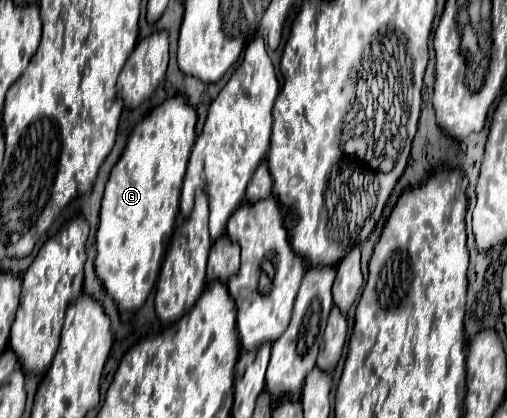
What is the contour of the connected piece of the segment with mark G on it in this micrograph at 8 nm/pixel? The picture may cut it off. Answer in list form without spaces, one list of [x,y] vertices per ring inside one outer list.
[[[175,96],[165,100],[161,106],[153,108],[151,114],[135,126],[135,130],[127,140],[123,156],[111,170],[103,204],[101,204],[101,222],[97,230],[97,242],[95,242],[97,246],[95,272],[97,278],[103,282],[107,294],[115,300],[123,318],[131,318],[135,310],[139,310],[145,304],[149,292],[157,282],[159,266],[163,264],[165,250],[173,236],[175,216],[179,212],[179,194],[185,176],[185,166],[197,136],[195,122],[197,122],[197,114],[187,104],[187,98]]]

